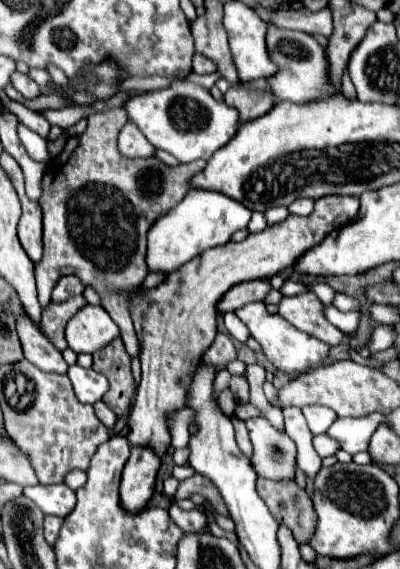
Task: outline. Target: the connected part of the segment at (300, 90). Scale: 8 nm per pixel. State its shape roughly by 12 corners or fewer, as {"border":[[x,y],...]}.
{"border":[[267,24],[275,100],[331,92],[325,50],[311,34]]}

